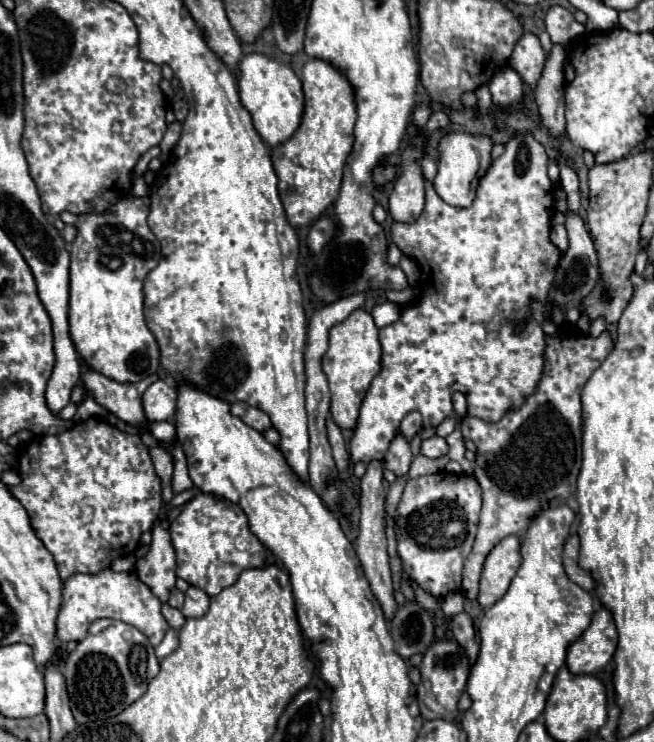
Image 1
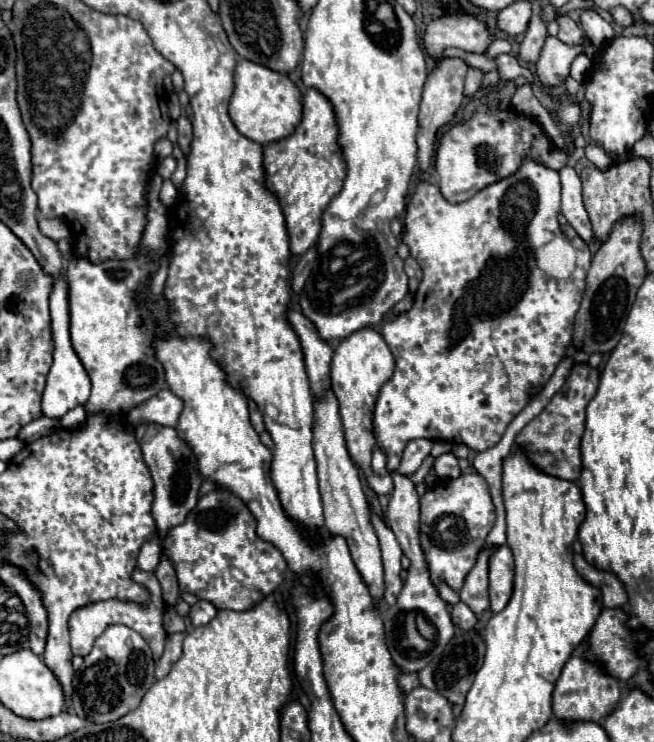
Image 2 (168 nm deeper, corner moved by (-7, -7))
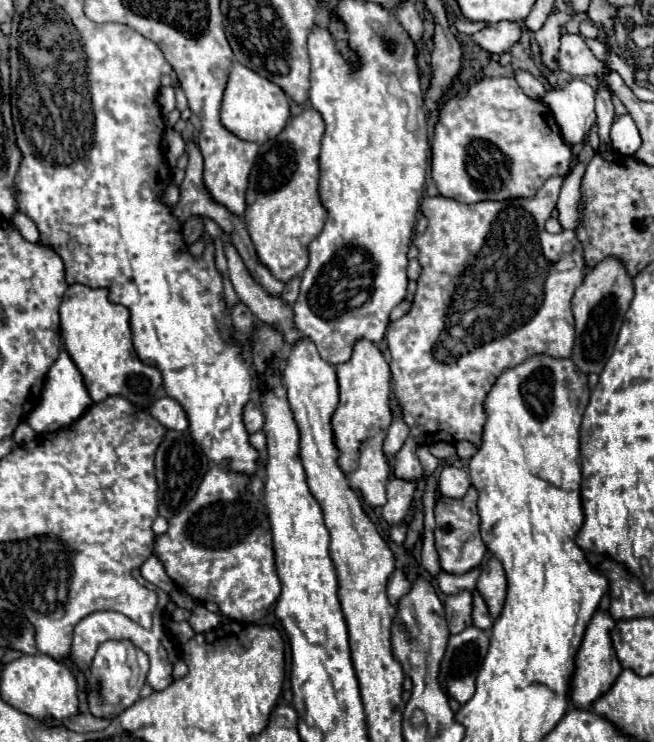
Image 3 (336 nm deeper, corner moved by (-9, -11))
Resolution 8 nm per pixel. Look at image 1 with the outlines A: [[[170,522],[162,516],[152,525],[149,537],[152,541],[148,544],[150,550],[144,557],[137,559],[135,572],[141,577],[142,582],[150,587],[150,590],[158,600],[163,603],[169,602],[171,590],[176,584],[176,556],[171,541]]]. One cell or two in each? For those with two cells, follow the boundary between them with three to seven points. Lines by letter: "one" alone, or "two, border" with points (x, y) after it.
A: one

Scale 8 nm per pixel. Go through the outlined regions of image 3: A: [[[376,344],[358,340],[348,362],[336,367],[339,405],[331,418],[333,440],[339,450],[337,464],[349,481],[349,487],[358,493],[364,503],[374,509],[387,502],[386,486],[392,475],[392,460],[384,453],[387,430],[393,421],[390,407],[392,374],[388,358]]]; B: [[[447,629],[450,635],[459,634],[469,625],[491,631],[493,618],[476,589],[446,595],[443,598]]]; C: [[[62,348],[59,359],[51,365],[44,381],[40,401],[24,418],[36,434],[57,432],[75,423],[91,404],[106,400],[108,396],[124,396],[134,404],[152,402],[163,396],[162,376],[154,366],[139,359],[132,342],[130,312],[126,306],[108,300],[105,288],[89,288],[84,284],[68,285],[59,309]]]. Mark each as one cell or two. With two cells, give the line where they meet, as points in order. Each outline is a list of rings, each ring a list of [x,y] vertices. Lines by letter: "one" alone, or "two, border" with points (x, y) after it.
A: one
B: two, border (473, 591), (470, 612), (472, 624)
C: two, border (63, 346), (80, 374), (88, 396), (94, 402)

